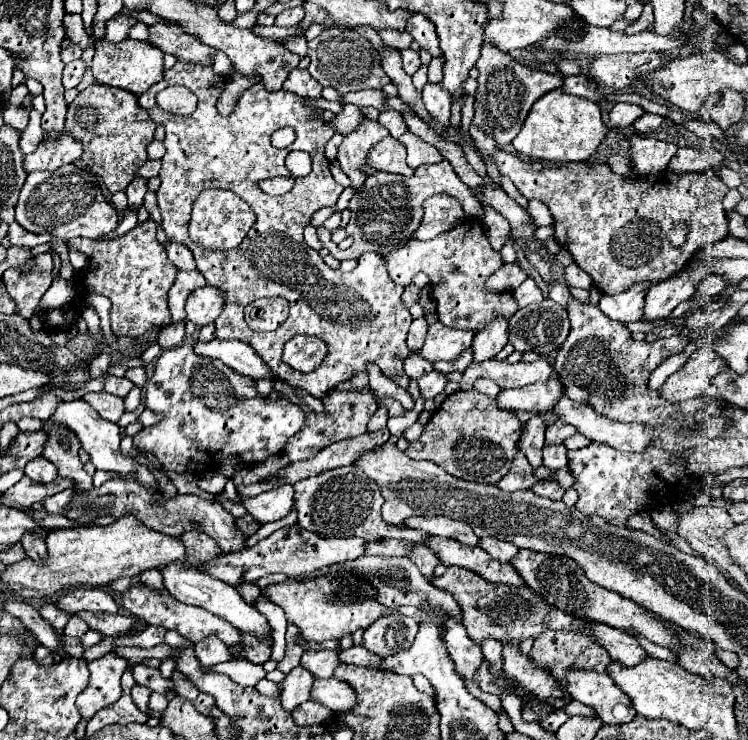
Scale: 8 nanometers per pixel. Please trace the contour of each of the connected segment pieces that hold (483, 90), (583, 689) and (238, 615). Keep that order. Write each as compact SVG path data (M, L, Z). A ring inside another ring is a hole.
M483 44L481 56L475 64L479 68L479 92L475 102L475 122L477 126L491 134L497 140L499 148L505 148L521 130L525 116L529 114L531 106L549 90L563 86L561 74L547 74L539 70L531 70L525 64L513 60L509 54L501 52L493 44Z
M569 668L565 680L569 694L587 706L593 706L603 724L619 724L619 718L635 718L631 700L615 686L609 674Z
M171 562L165 564L163 568L159 568L159 572L163 574L163 584L167 588L167 592L177 598L183 604L193 604L193 606L201 606L205 610L209 610L211 614L231 622L235 628L239 628L241 632L255 632L257 636L271 636L273 630L267 622L267 618L255 610L253 606L249 606L241 594L235 590L235 586L231 584L223 584L221 580L215 580L215 576L209 576L205 572L199 572L191 566L187 566L185 562Z

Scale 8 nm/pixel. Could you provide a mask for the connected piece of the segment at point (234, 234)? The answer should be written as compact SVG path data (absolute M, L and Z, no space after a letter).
M205 190L193 204L191 214L191 240L197 242L203 248L211 250L231 250L237 248L251 226L255 224L255 212L247 202L243 202L239 196L227 190Z

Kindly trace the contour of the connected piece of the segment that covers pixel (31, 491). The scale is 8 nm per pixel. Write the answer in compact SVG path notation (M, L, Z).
M23 476L15 486L11 486L11 488L9 488L5 494L1 494L1 496L7 498L7 500L17 502L17 504L21 504L21 506L31 506L33 502L41 502L43 498L53 496L55 492L61 492L61 490L65 490L65 488L71 488L71 490L73 490L73 484L71 484L69 480L63 480L63 478L53 480L53 482L49 482L49 484L39 484L39 482L29 480L27 476Z

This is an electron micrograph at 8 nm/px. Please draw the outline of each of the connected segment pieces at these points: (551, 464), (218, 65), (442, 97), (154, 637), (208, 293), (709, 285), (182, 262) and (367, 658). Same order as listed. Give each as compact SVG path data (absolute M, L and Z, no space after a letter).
M547 444L543 448L543 462L547 468L565 468L567 466L567 448L563 444Z
M215 52L215 60L213 60L213 68L217 74L223 74L223 76L229 76L231 74L231 60L223 54L223 52Z
M427 82L425 88L421 90L423 94L423 102L425 102L425 108L429 110L431 118L435 120L435 126L433 130L439 132L447 122L449 122L449 116L451 116L451 96L447 96L447 92L443 92L443 84L431 84Z
M147 626L141 634L137 636L127 636L127 638L117 638L113 642L113 646L139 646L139 648L153 648L157 644L161 644L163 636L167 630L159 628L159 626Z
M203 286L187 298L185 310L187 320L191 320L195 326L201 328L205 324L211 324L223 310L223 292L219 292L217 288Z
M713 274L713 276L707 276L707 278L703 280L703 284L699 284L697 294L711 294L711 296L713 296L713 294L719 294L725 286L727 286L725 280L723 280L721 276Z
M167 244L167 256L179 270L195 270L195 260L191 256L191 250L187 250L183 244Z
M351 646L349 650L339 650L339 662L343 664L355 664L355 666L369 666L377 668L381 658L367 652L363 646Z

